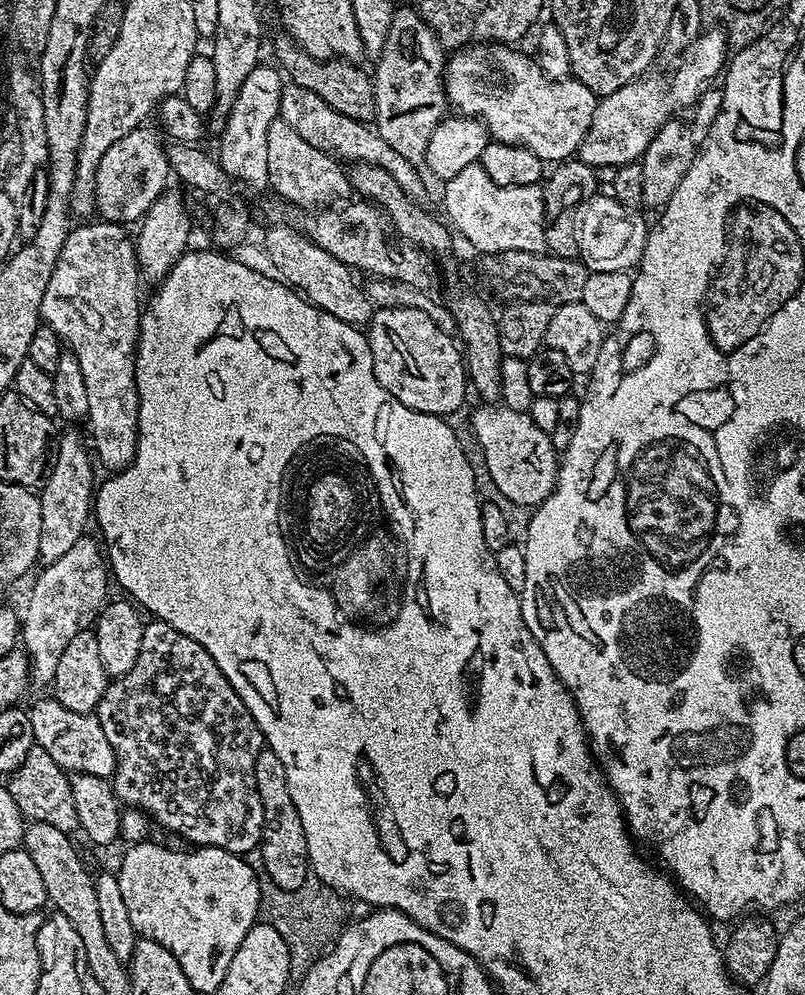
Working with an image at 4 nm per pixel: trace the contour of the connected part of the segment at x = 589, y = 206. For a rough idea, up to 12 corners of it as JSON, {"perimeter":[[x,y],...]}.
{"perimeter":[[611,194],[589,196],[576,222],[589,272],[632,272],[649,221]]}

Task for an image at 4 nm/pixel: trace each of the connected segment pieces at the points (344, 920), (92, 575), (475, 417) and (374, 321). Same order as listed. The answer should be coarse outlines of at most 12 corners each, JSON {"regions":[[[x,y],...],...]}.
{"regions":[[[260,877],[260,916],[303,974],[348,927],[345,897],[315,878]],[[81,536],[45,564],[22,608],[33,685],[109,599],[106,552]],[[471,409],[494,486],[535,509],[556,485],[551,435],[527,412]],[[376,308],[374,374],[402,406],[465,407],[462,349],[422,310]]]}

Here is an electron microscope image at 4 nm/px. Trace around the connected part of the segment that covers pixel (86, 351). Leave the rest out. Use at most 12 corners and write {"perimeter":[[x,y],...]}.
{"perimeter":[[73,227],[40,318],[82,366],[99,467],[136,459],[142,277]]}

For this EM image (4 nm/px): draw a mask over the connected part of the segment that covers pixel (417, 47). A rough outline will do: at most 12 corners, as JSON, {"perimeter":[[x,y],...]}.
{"perimeter":[[400,6],[371,77],[374,131],[423,165],[450,108],[446,49]]}

